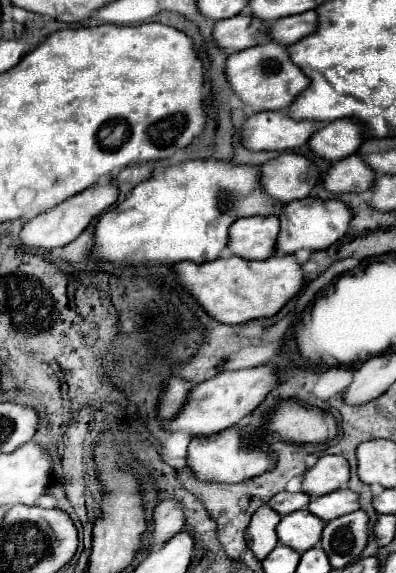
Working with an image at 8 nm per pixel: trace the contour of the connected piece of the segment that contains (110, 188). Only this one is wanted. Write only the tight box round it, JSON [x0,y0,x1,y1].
[20,180,118,250]

